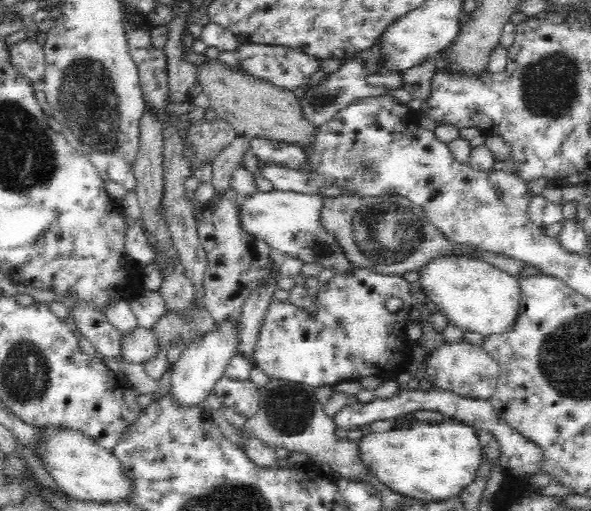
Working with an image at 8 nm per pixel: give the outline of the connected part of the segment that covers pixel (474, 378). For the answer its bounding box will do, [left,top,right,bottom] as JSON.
[425,341,498,400]

